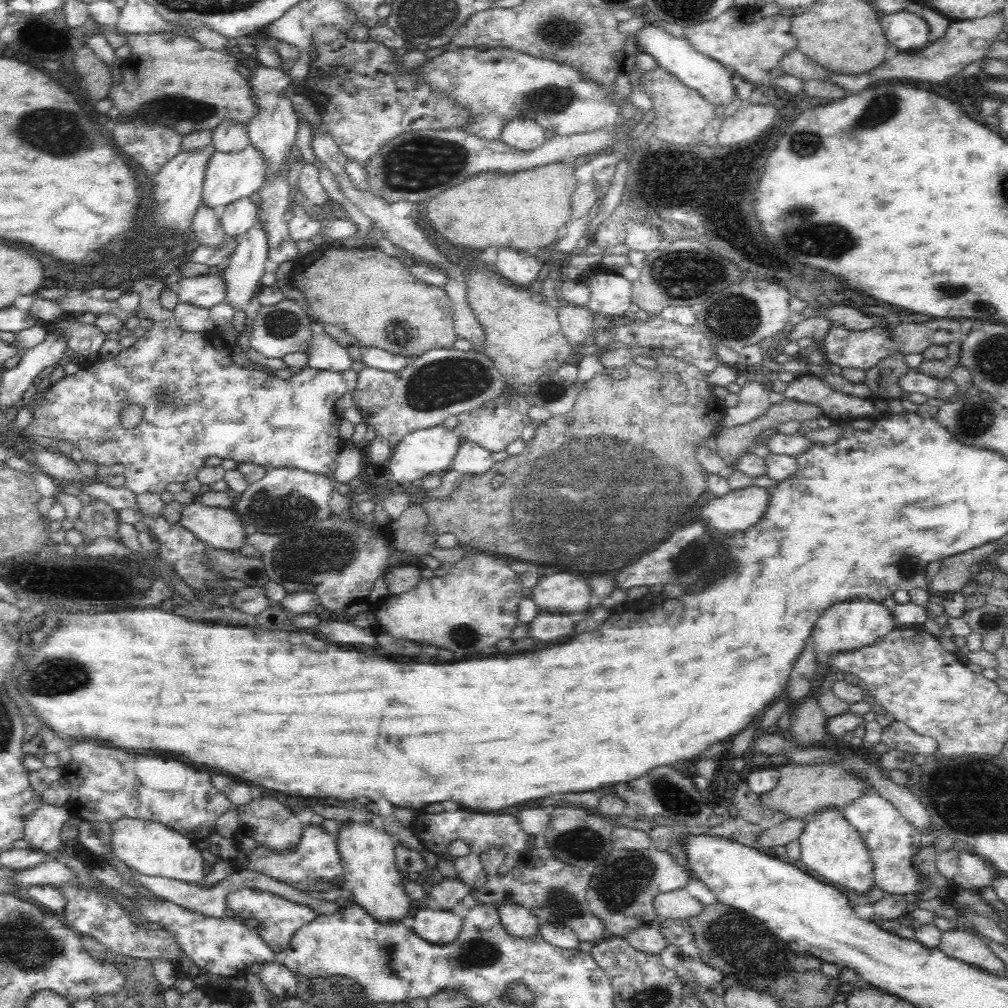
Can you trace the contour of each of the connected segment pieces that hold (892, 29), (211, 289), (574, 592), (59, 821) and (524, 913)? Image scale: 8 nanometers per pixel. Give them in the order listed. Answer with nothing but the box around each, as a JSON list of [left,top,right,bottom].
[[880,10,930,52],[174,270,226,308],[531,572,593,615],[24,803,70,852],[498,902,539,938]]

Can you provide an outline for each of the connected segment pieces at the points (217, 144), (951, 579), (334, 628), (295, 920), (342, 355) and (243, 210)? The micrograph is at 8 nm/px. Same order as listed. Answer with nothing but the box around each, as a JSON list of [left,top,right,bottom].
[[211,120,249,153],[930,541,1002,593],[318,622,376,646],[227,887,318,952],[305,330,352,372],[219,197,257,242]]

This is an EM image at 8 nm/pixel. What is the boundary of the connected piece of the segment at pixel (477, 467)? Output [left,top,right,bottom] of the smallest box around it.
[450,440,494,476]

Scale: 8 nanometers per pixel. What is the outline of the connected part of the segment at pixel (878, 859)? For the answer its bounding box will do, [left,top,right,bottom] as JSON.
[845,794,930,894]

